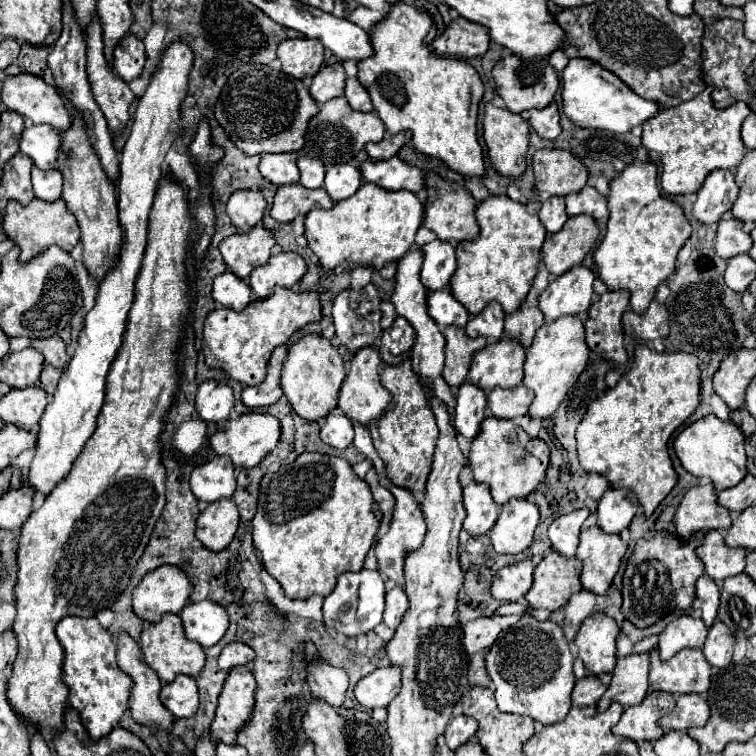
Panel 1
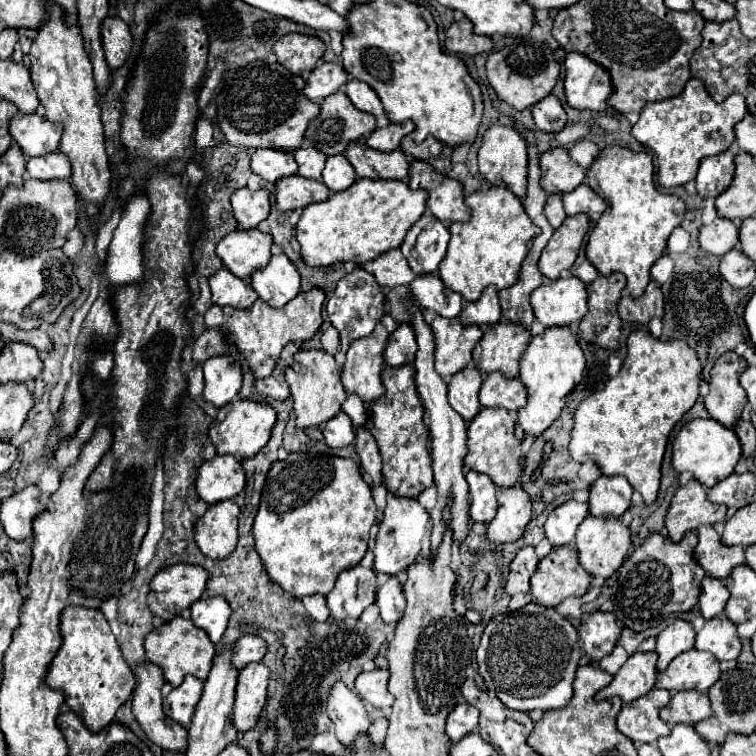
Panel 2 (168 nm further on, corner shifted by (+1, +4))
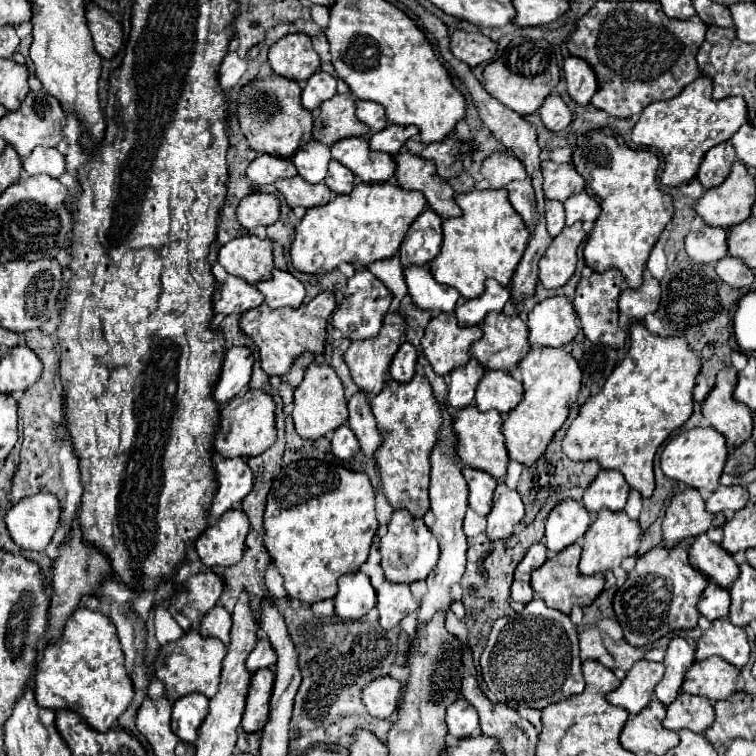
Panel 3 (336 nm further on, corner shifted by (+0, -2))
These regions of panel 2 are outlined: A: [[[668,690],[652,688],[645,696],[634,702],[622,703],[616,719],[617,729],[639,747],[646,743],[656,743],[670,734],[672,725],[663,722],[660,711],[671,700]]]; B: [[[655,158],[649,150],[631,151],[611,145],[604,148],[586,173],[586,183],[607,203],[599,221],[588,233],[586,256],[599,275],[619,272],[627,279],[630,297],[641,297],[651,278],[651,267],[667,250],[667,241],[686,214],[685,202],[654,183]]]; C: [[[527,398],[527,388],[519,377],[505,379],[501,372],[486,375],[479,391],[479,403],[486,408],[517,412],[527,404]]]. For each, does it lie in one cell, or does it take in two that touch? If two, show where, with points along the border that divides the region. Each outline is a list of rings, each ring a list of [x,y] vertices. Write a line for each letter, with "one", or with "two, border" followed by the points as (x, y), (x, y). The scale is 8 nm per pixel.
A: one
B: one
C: one

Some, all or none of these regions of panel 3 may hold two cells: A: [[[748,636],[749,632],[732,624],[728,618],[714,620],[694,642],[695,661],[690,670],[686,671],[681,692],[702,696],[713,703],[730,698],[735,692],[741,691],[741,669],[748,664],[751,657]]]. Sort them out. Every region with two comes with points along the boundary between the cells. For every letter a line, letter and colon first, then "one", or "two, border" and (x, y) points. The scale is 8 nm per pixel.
A: two, border (695, 661), (706, 659), (711, 655), (718, 655), (740, 669)

